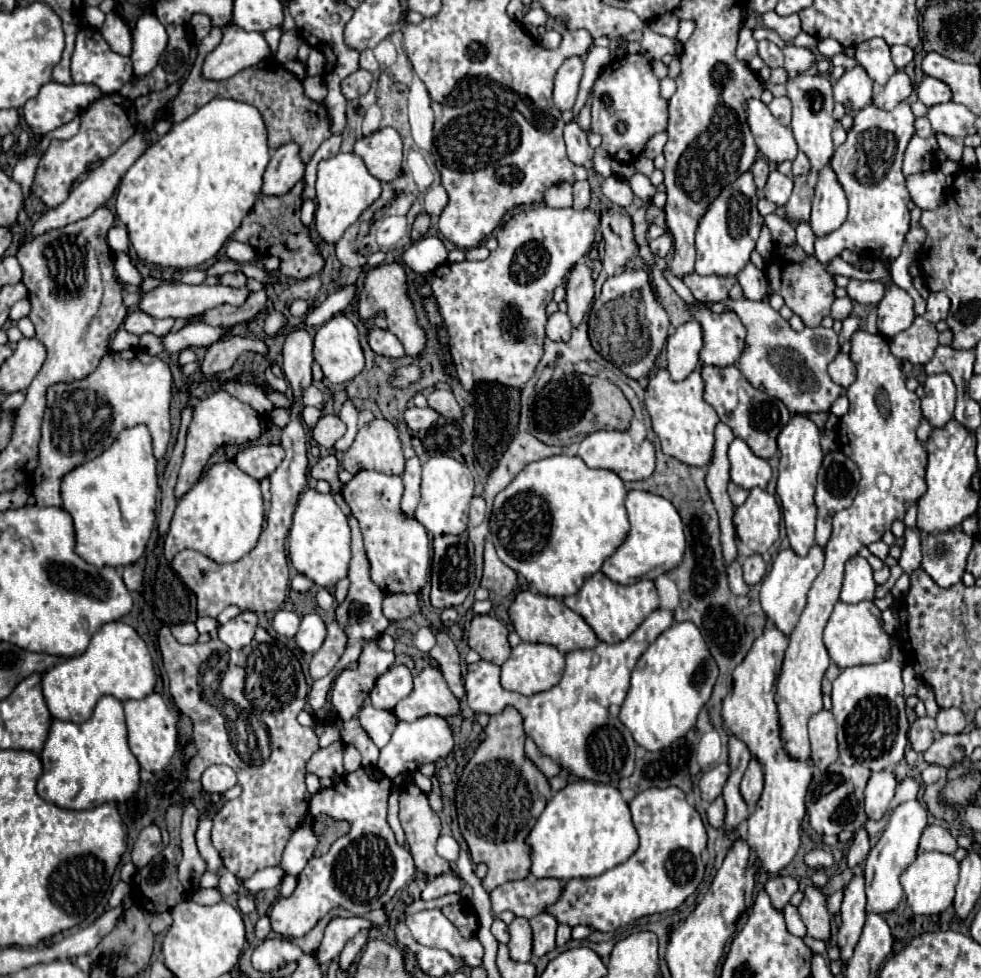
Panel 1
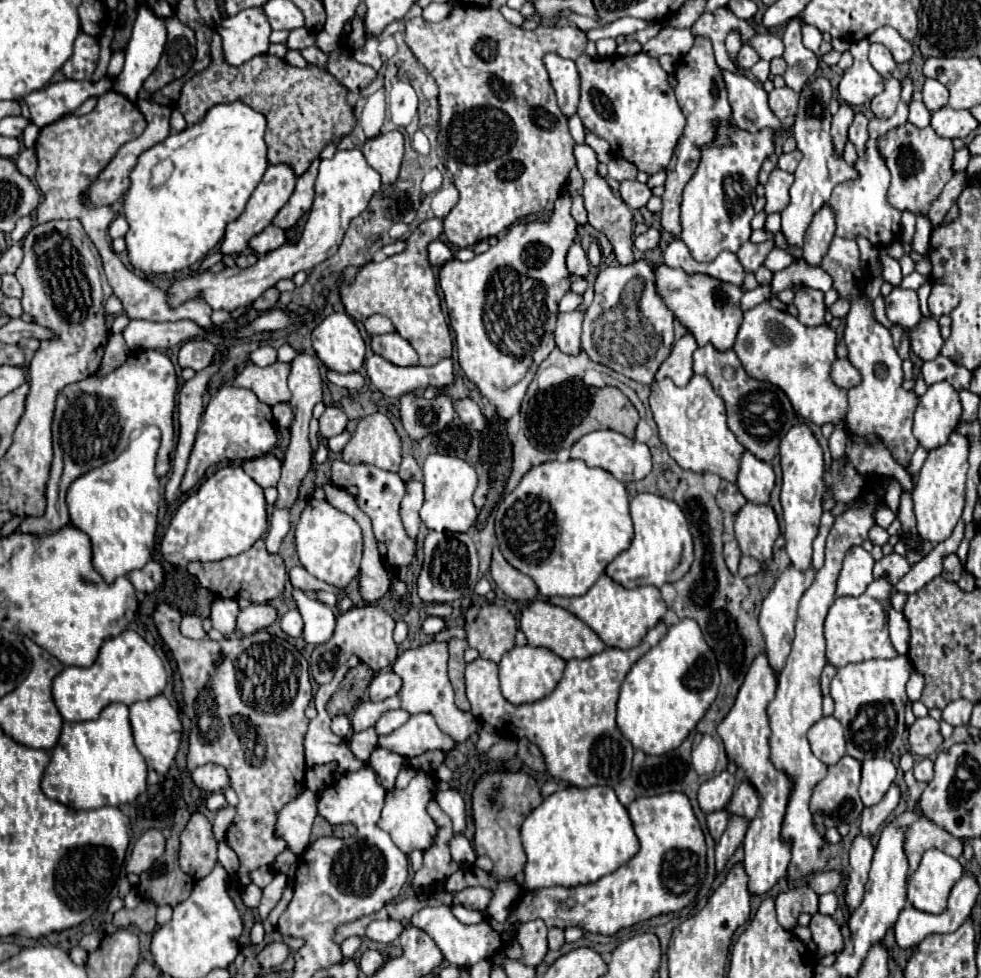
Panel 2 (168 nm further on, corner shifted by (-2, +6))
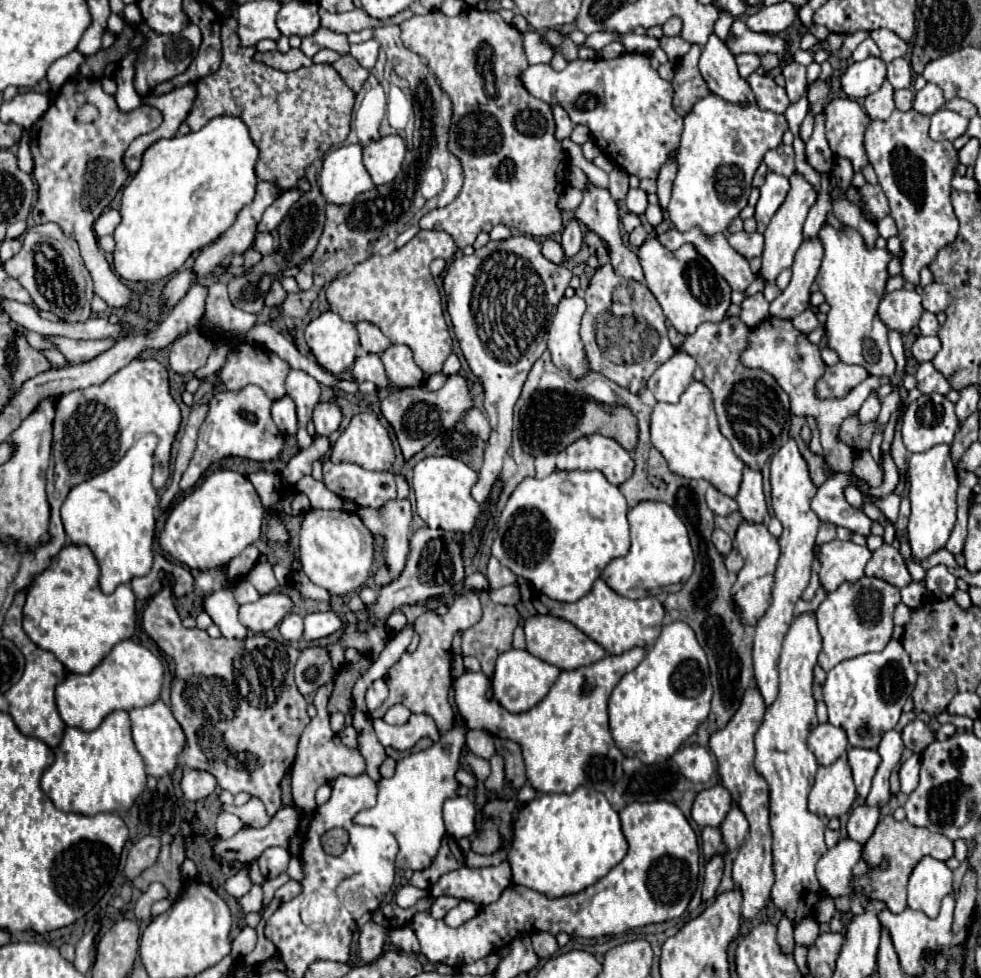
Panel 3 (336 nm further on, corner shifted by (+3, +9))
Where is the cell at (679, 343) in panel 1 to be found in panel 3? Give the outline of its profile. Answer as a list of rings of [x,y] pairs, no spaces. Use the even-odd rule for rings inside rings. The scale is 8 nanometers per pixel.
[[[676,352],[666,364],[662,364],[648,380],[648,390],[654,394],[658,402],[676,404],[680,394],[694,380],[696,362],[686,352]]]

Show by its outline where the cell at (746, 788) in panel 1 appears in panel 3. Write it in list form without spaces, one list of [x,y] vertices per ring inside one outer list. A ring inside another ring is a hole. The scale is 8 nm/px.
[[[732,806],[732,810],[728,812],[726,820],[720,826],[720,832],[722,832],[724,846],[728,852],[738,850],[744,844],[744,838],[748,834],[748,820],[738,806]]]

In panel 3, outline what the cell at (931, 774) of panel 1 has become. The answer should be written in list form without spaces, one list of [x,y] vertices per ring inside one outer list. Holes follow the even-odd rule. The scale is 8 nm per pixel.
[[[912,754],[898,770],[900,776],[900,792],[910,794],[918,786],[918,770],[920,770],[920,756]]]

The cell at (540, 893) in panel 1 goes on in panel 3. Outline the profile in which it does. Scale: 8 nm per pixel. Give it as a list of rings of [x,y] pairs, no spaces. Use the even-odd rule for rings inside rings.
[[[440,896],[440,898],[434,900],[434,904],[432,904],[432,908],[430,908],[430,916],[436,918],[436,920],[442,920],[442,918],[446,916],[446,912],[448,912],[450,908],[454,908],[458,902],[460,902],[460,900],[456,900],[456,898],[452,898],[452,896]]]

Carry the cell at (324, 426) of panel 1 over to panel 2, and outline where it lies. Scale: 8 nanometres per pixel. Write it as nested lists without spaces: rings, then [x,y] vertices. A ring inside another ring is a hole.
[[[331,405],[319,417],[319,435],[325,437],[325,439],[335,437],[335,435],[345,431],[345,425],[347,425],[347,415],[343,413],[343,409]]]

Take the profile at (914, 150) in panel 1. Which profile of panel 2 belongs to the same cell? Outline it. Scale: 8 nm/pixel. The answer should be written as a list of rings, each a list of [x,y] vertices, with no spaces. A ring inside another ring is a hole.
[[[905,123],[885,139],[879,139],[879,151],[883,153],[887,167],[891,171],[891,187],[889,187],[889,203],[899,211],[927,213],[929,205],[941,193],[943,185],[953,177],[951,159],[953,159],[953,143],[945,137],[939,137],[931,127],[919,129],[911,123]]]

